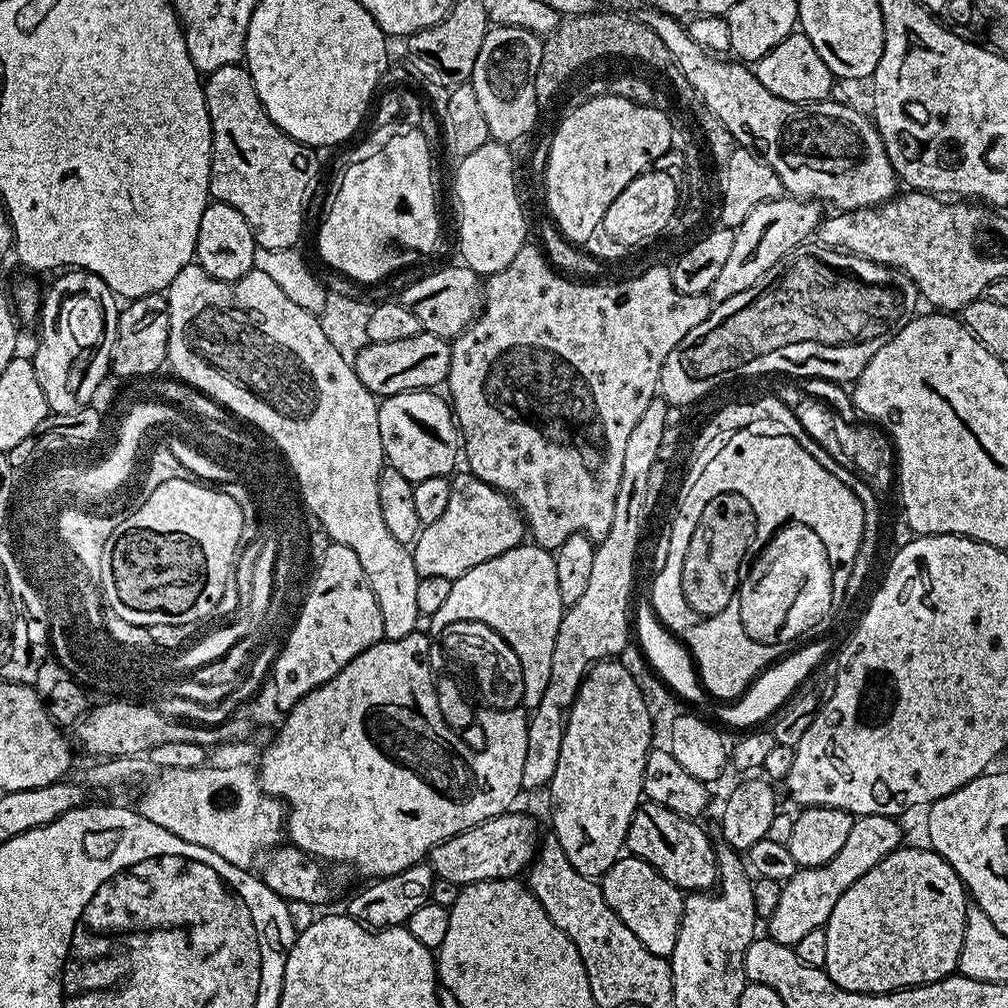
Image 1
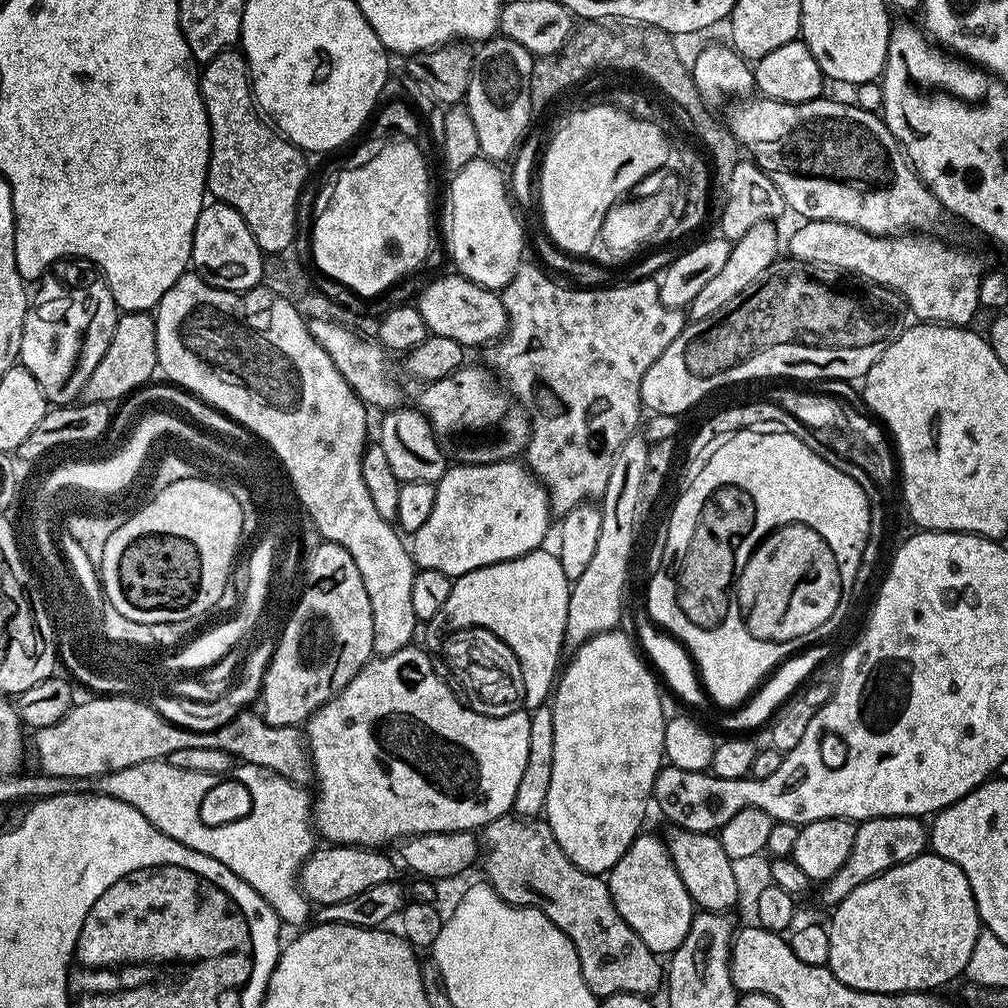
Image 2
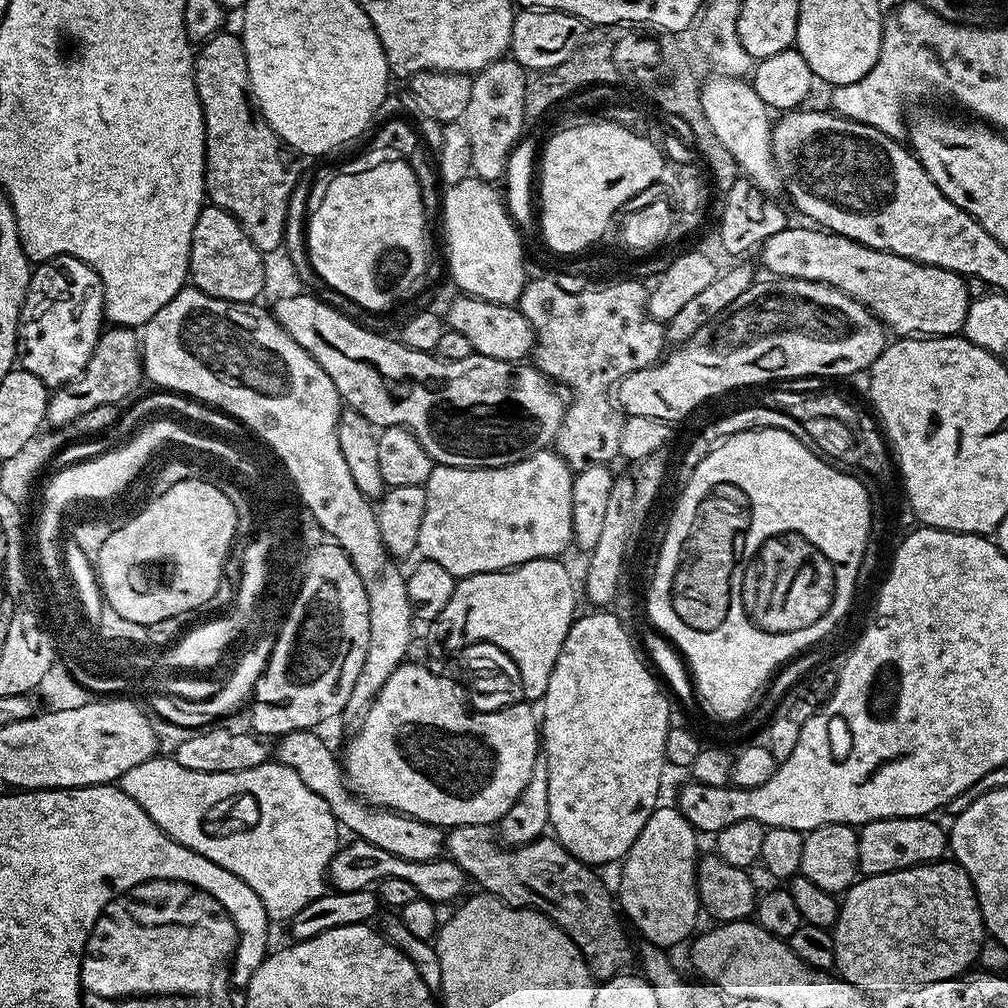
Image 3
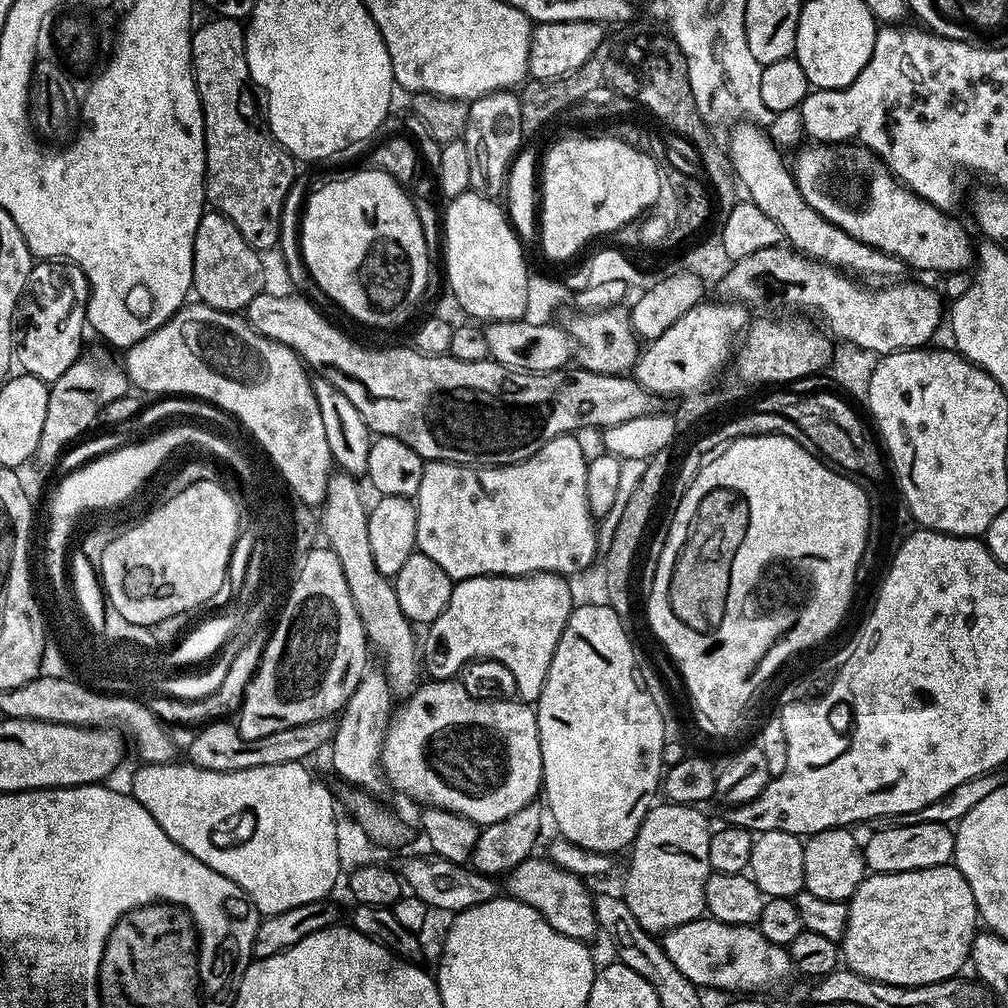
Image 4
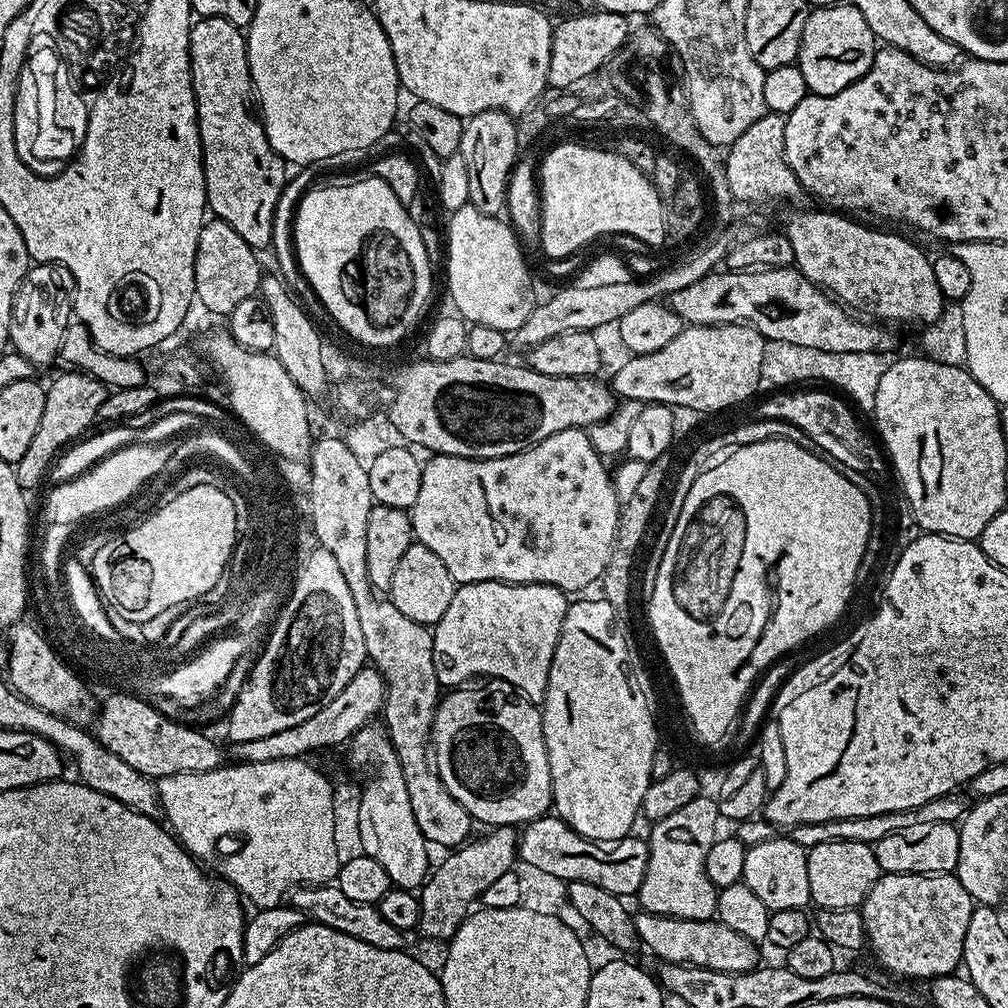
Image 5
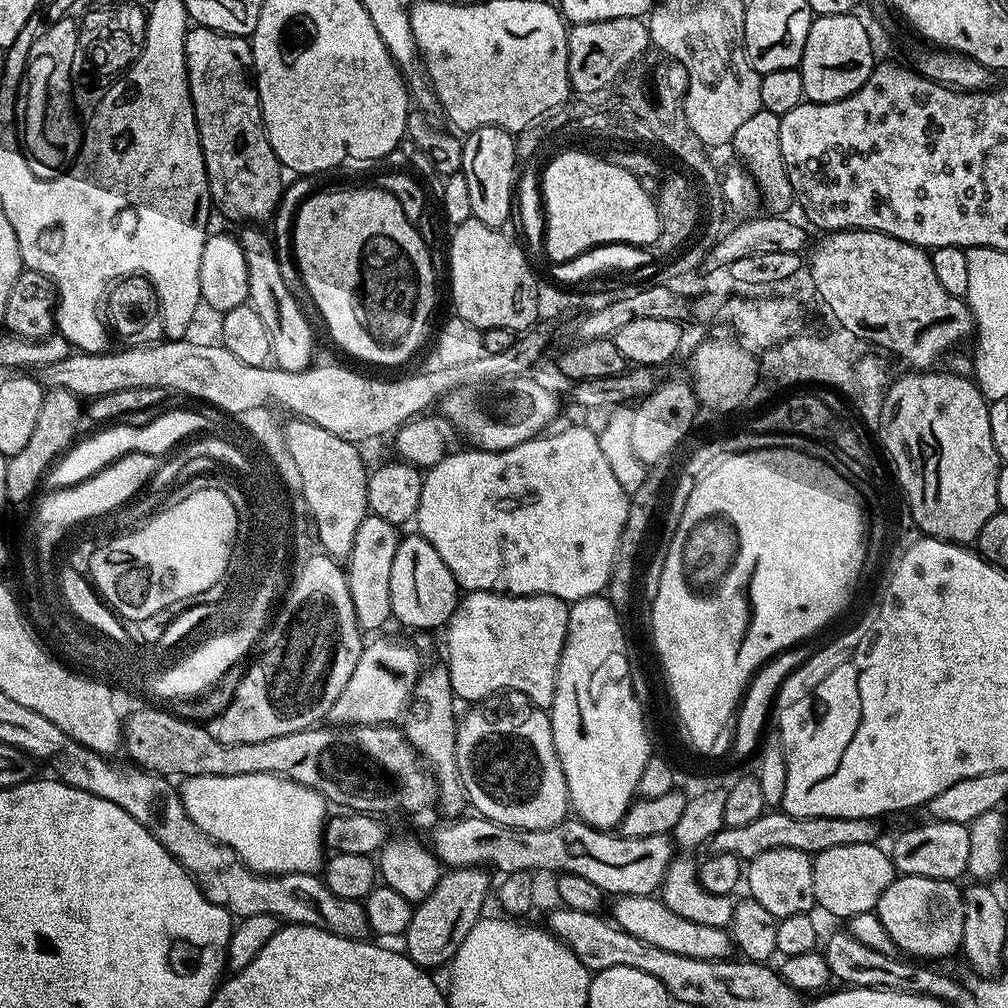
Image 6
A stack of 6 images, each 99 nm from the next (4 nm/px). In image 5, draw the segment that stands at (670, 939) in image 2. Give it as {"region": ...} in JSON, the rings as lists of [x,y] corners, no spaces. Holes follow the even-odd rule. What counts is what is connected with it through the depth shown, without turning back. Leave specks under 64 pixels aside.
{"region":[[[698,795],[694,802],[686,802],[682,810],[670,814],[670,818],[662,818],[651,825],[652,833],[646,836],[648,841],[648,865],[642,878],[642,886],[638,893],[639,907],[646,912],[659,916],[671,916],[673,920],[711,920],[716,916],[717,888],[706,878],[706,854],[710,854],[710,846],[718,839],[716,823],[722,817],[715,799],[711,795]]]}

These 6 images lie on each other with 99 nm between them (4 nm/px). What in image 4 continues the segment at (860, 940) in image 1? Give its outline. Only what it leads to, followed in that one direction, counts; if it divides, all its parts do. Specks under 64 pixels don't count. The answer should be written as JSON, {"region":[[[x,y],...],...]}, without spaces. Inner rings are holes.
{"region":[[[951,863],[926,870],[865,875],[847,906],[848,921],[838,947],[843,963],[854,970],[854,974],[862,974],[862,978],[909,988],[959,977],[960,967],[969,963],[972,939],[978,931],[974,890],[970,890],[970,882],[966,882],[964,875]]]}

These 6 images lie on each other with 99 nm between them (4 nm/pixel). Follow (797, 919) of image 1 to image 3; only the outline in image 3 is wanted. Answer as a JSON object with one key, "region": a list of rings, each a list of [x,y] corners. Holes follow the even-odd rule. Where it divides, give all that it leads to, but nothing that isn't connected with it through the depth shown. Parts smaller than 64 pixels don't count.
{"region":[[[899,816],[893,820],[872,820],[859,829],[858,862],[864,876],[877,876],[887,872],[897,872],[903,868],[914,868],[918,864],[930,864],[941,859],[943,852],[950,848],[950,836],[935,824],[935,819],[927,816]]]}

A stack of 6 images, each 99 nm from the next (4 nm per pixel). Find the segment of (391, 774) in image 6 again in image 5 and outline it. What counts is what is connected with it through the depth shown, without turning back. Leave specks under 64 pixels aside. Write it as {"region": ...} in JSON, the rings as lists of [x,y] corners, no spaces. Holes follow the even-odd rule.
{"region":[[[112,694],[108,701],[101,703],[98,708],[98,715],[95,717],[94,735],[102,746],[106,746],[126,766],[134,766],[143,776],[149,778],[163,778],[182,774],[183,772],[209,772],[221,767],[220,748],[207,736],[207,731],[201,730],[196,726],[178,724],[176,721],[166,718],[156,709],[155,703],[135,695]]]}

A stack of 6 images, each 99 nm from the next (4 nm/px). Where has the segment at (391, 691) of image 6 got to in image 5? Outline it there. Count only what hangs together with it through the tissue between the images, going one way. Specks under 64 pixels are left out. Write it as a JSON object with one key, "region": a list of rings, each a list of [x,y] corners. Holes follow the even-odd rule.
{"region":[[[365,666],[358,674],[354,674],[354,678],[350,678],[342,694],[338,694],[338,698],[330,698],[330,702],[322,706],[322,710],[318,710],[314,718],[306,718],[306,722],[298,726],[290,726],[290,730],[278,730],[278,734],[266,734],[266,738],[254,738],[245,744],[235,745],[235,759],[246,764],[271,760],[295,760],[307,757],[309,755],[307,752],[316,752],[319,748],[347,745],[359,728],[373,723],[381,715],[385,687],[380,673],[371,666]]]}

